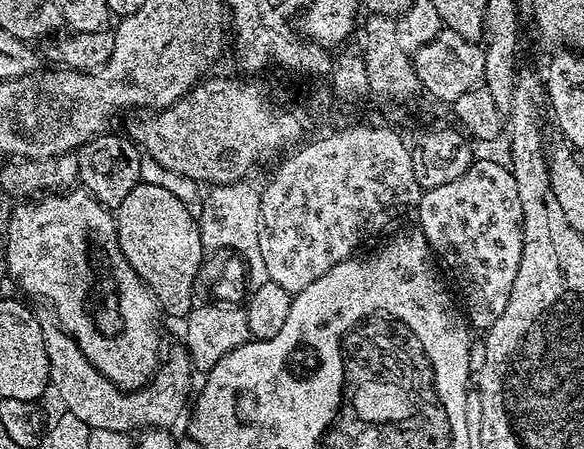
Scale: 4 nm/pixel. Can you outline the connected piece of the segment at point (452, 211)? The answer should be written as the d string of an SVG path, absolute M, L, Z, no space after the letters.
M479 157L464 176L448 180L439 186L430 186L423 193L416 207L416 215L421 231L430 240L431 247L437 248L454 265L462 290L466 293L464 310L475 327L488 328L508 308L512 296L512 284L516 284L516 272L520 266L522 252L522 201L518 195L518 181L514 179L513 169L501 166L490 158Z

